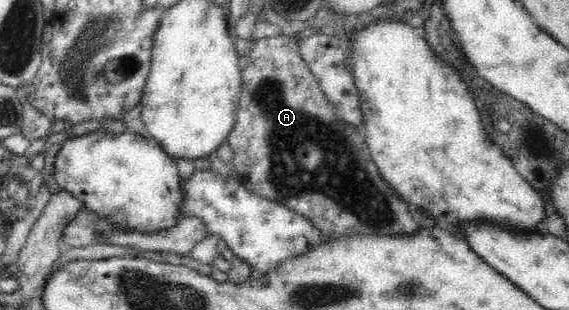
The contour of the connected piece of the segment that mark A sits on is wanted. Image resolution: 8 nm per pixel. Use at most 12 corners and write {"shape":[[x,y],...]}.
{"shape":[[255,39],[224,140],[250,193],[326,240],[414,211],[298,42]]}

